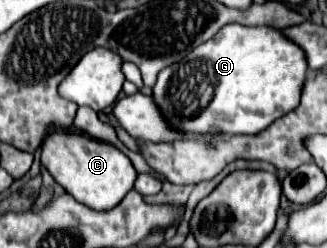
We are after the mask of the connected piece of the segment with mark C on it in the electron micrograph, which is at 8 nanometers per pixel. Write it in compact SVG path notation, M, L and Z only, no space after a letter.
M68 128L62 132L50 132L40 146L40 162L52 174L52 178L78 202L94 210L114 208L132 188L138 172L134 170L128 156L108 142L86 138L86 134L72 134Z

